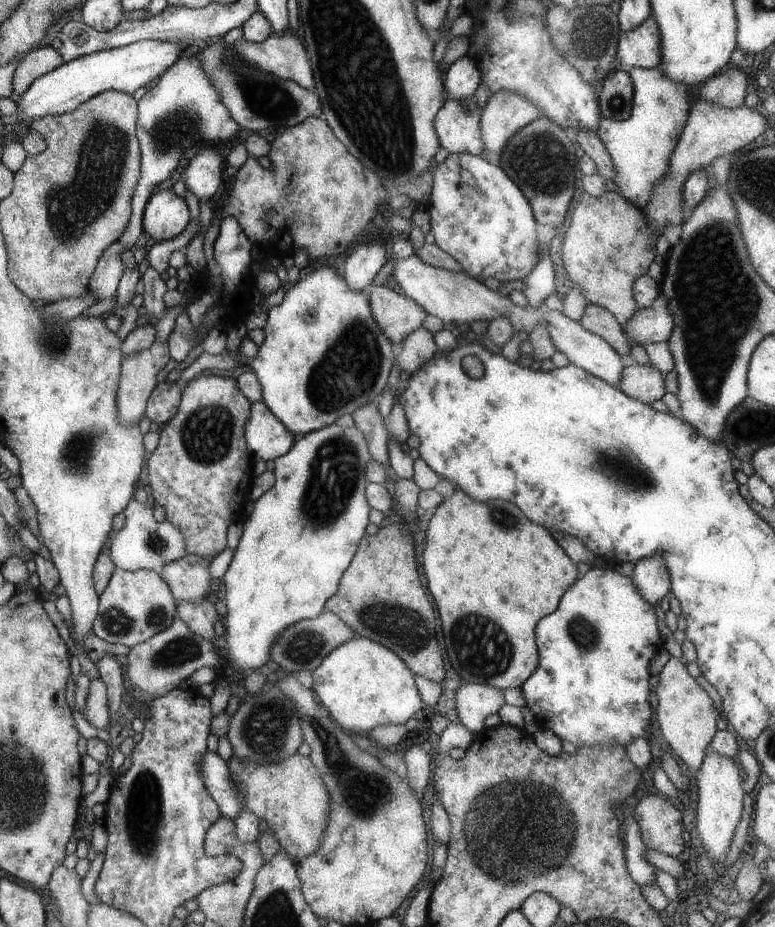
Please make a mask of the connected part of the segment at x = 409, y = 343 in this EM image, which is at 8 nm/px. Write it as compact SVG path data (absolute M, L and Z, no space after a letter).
M420 327L402 341L402 352L396 360L405 376L409 377L424 367L438 351L434 335L428 329Z

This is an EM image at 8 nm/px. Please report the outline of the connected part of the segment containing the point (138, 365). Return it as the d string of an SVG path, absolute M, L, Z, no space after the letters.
M166 335L156 336L150 348L146 348L146 350L133 355L124 356L121 362L121 377L117 390L119 423L122 423L124 426L139 424L139 420L145 414L149 396L157 385L156 376L168 364L170 358Z

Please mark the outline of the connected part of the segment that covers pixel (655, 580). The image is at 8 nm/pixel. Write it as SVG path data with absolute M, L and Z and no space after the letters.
M662 557L643 558L633 566L632 578L638 592L656 606L671 592L671 578Z

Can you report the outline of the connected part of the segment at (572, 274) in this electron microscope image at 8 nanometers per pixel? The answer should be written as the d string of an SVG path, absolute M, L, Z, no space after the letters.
M614 190L606 191L599 197L584 191L570 218L570 226L563 239L563 267L573 284L581 289L585 300L606 308L624 328L626 321L639 309L634 300L633 286L637 278L647 274L649 266L654 262L656 241L660 234L649 229L647 216L638 207Z

